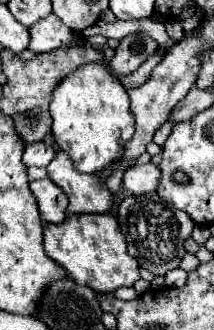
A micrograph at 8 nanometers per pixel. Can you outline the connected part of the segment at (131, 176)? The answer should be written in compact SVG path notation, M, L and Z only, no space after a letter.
M144 164L144 166L132 166L128 168L128 172L124 172L122 176L122 188L128 190L130 194L150 194L156 190L156 184L160 180L160 170L158 166Z

